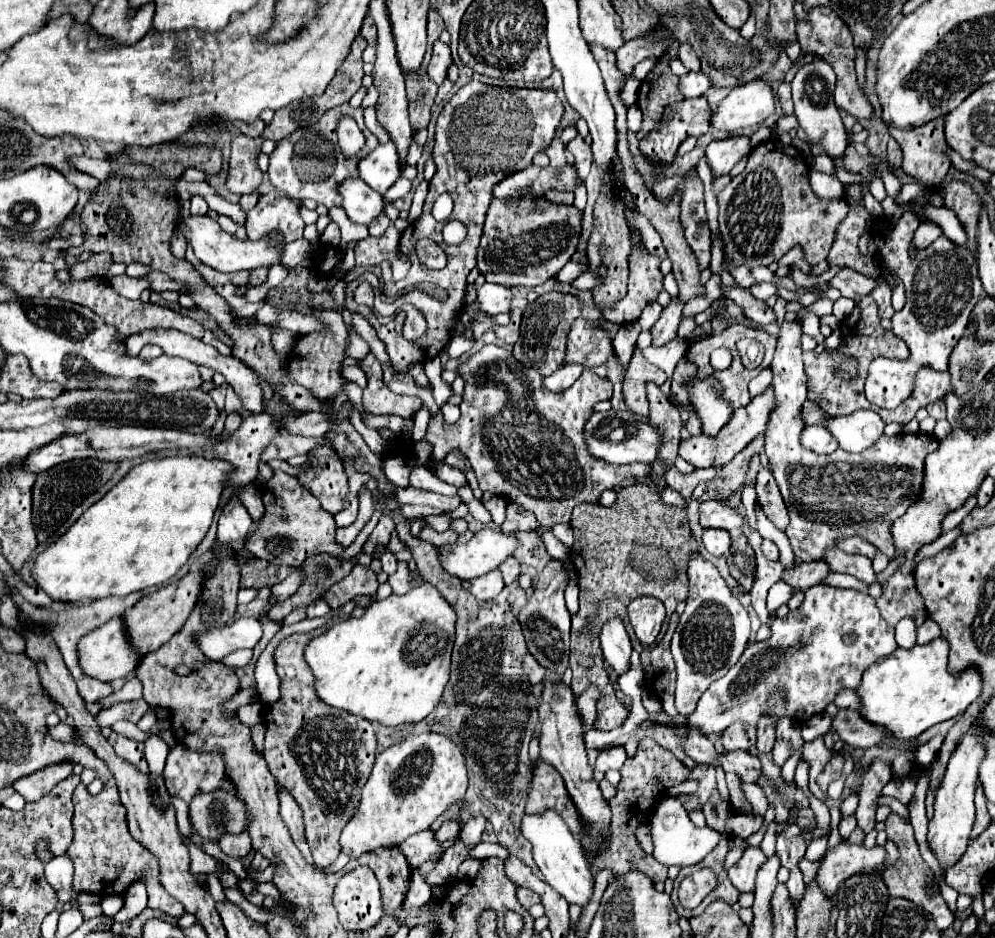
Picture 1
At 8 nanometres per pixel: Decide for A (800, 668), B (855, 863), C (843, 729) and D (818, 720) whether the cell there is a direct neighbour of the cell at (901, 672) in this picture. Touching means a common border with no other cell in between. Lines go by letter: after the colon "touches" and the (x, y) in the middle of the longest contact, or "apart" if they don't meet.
A: touches (871, 665)
B: apart
C: touches (873, 724)
D: apart

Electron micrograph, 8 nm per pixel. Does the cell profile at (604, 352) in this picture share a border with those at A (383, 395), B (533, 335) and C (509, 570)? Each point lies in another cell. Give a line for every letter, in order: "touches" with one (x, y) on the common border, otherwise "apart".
A: apart
B: touches (567, 339)
C: apart

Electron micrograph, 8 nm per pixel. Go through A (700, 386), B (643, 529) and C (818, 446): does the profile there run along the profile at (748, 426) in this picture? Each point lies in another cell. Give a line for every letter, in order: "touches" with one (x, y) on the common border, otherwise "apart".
A: touches (721, 429)
B: touches (677, 449)
C: apart

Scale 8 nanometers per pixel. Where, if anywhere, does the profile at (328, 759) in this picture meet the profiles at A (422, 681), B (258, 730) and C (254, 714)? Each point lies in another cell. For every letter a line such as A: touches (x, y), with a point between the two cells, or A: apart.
A: touches (314, 682)
B: touches (263, 737)
C: touches (262, 713)

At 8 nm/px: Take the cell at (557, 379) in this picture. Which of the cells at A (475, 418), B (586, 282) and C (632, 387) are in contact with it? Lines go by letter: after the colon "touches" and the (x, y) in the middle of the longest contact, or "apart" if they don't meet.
A: touches (560, 391)
B: apart
C: apart

